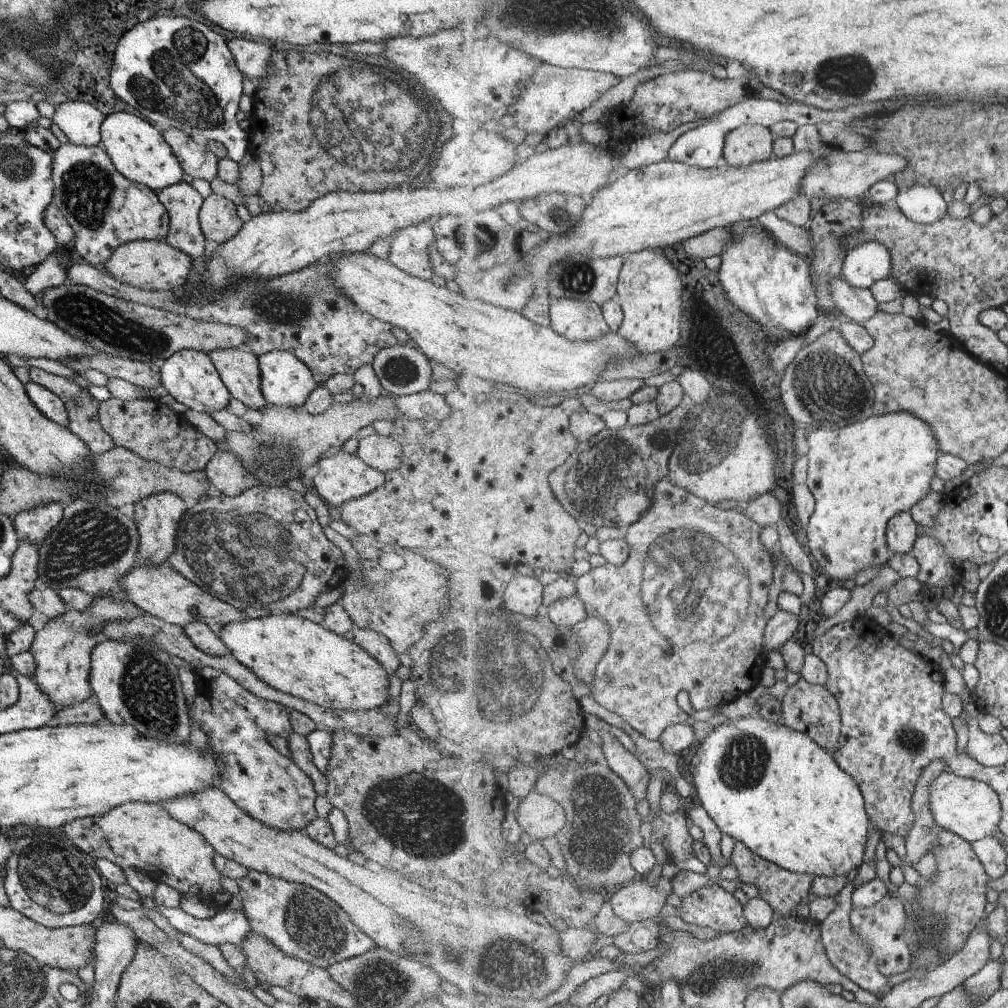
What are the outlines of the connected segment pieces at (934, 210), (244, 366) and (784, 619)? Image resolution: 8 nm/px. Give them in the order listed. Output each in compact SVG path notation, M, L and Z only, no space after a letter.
M915 185L900 191L897 205L919 224L932 225L947 216L947 202L937 187Z
M217 349L207 354L231 398L256 410L267 404L260 391L258 358L251 351Z
M778 609L776 613L768 620L765 633L765 642L767 653L779 649L789 639L795 636L799 630L799 618L796 614Z

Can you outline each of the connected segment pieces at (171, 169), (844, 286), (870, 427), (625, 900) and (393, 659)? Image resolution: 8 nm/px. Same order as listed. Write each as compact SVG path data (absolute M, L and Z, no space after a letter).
M113 109L113 113L105 114L101 121L99 145L117 169L126 179L149 187L152 191L181 181L183 173L169 145L163 140L159 129L145 119L121 110Z
M844 276L830 279L833 302L845 320L863 325L879 311L879 303L870 289L854 287Z
M908 412L873 416L867 420L859 421L855 424L849 425L848 427L838 429L824 427L817 428L812 426L806 432L806 439L809 448L806 456L808 459L806 483L809 485L809 488L813 491L816 498L816 509L811 515L807 526L808 546L815 561L828 572L830 581L834 581L834 583L846 582L851 584L852 579L855 577L857 572L875 569L876 567L881 568L889 562L890 558L893 556L893 552L888 545L888 537L886 536L889 521L899 513L911 511L914 504L917 504L928 495L928 492L932 488L932 480L937 477L937 459L940 459L940 454L943 452L940 450L938 440L936 439L935 433L932 431L932 426L929 426L925 421L922 421L913 413Z
M655 878L654 884L647 879L633 880L612 895L612 910L615 915L628 923L636 923L660 917L663 906L673 894L671 878Z
M352 626L348 630L346 638L365 649L369 656L377 659L387 676L395 672L398 667L397 655L391 648L390 642L382 634L371 629Z

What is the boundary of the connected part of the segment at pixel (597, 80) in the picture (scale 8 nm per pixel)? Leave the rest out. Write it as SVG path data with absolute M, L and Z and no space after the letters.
M543 63L536 70L533 78L525 86L523 98L513 104L513 116L519 122L519 128L531 128L531 132L551 132L555 126L566 126L570 121L577 120L581 112L591 108L603 94L609 93L613 86L617 86L622 78L613 73L604 73L603 71L592 71L576 68L563 68L557 65Z

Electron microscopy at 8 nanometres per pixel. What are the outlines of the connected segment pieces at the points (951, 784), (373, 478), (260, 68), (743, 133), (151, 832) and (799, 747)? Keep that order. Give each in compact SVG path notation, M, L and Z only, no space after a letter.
M941 772L931 783L929 806L939 827L962 836L970 843L1001 832L1000 796L988 782L962 777L953 772Z
M344 451L332 458L317 460L319 472L312 478L312 488L317 496L329 508L339 508L344 502L369 494L384 481L384 474L367 466L355 454L350 455Z
M236 36L226 42L233 60L243 77L258 82L266 75L271 46Z
M741 125L727 136L724 158L734 167L765 162L774 153L775 134L763 125Z
M141 801L126 802L121 806L109 809L105 814L72 820L71 822L64 824L62 826L62 830L66 834L66 837L71 840L72 844L75 844L75 846L77 846L77 848L79 848L84 853L87 853L92 859L99 857L111 861L113 864L116 864L121 870L124 870L125 868L132 868L143 872L154 882L162 882L167 886L174 888L180 895L200 895L206 899L212 899L213 895L223 891L221 885L219 884L221 876L213 864L213 855L216 853L213 850L213 847L207 843L203 836L201 836L201 834L199 834L197 831L194 831L186 824L180 823L178 820L171 818L171 816L169 816L169 813L159 803L142 803Z
M761 716L739 717L717 725L700 743L691 764L694 786L701 806L709 813L722 832L733 840L745 843L753 852L796 873L809 873L817 877L846 875L863 864L865 846L869 840L869 818L864 793L860 784L834 759L833 753L821 748L806 732L795 730L782 721L771 722Z

